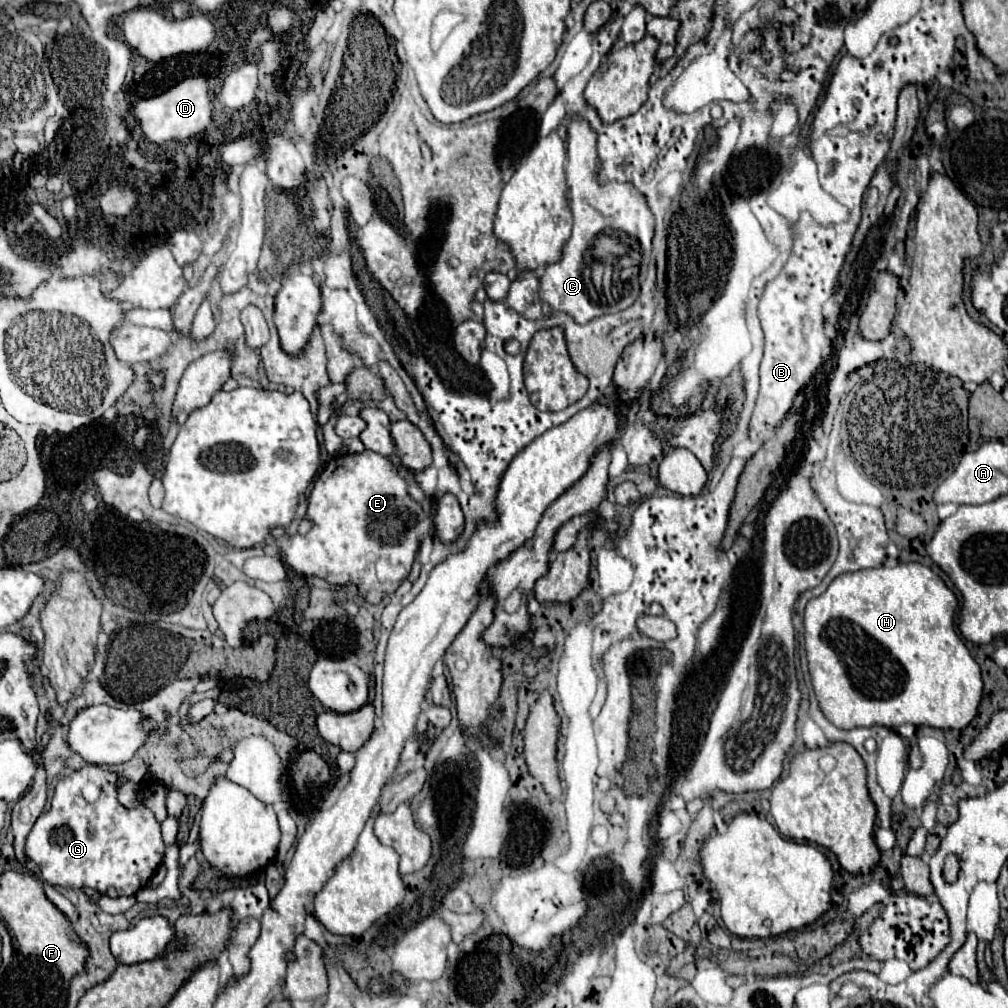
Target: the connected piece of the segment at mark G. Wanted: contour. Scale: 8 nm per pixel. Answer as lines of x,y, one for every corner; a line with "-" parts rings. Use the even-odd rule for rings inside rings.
92,764
58,780
52,808
42,812
26,838
26,856
36,860
48,884
66,888
90,886
110,898
134,896
148,886
160,868
166,848
160,822
146,806
124,808
116,798
118,780
116,772
-
84,794
96,794
96,800
90,802

